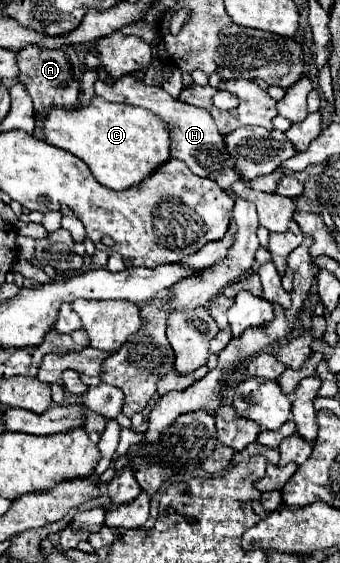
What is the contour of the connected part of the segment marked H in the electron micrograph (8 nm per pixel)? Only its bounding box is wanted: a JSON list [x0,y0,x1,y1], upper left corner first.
[94,74,242,196]

